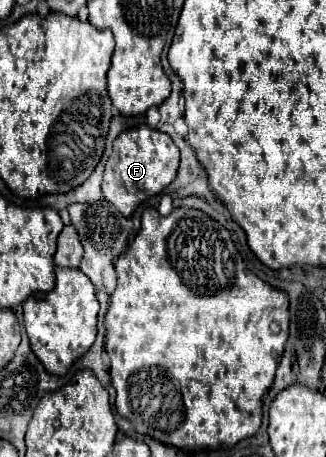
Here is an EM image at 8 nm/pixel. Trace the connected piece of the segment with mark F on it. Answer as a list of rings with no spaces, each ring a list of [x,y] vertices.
[[[150,126],[128,128],[114,140],[114,148],[104,170],[102,194],[110,204],[114,204],[116,210],[120,210],[124,216],[130,216],[140,202],[162,192],[174,180],[178,164],[180,152],[170,136]]]

